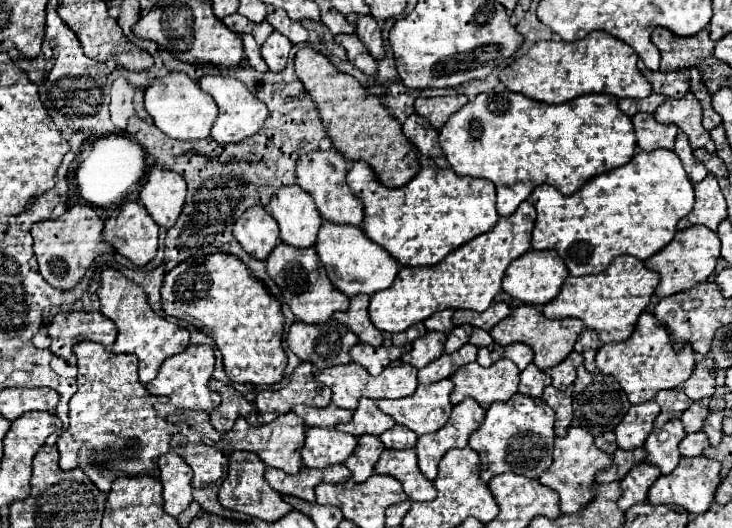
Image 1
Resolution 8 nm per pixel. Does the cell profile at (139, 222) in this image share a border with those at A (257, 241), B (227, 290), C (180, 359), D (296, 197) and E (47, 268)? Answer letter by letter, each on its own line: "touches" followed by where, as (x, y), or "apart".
A: apart
B: apart
C: apart
D: apart
E: touches (105, 240)

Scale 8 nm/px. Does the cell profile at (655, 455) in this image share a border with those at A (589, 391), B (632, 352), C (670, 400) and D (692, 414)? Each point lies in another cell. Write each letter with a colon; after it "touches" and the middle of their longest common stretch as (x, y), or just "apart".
A: apart
B: apart
C: touches (666, 422)
D: touches (683, 425)

